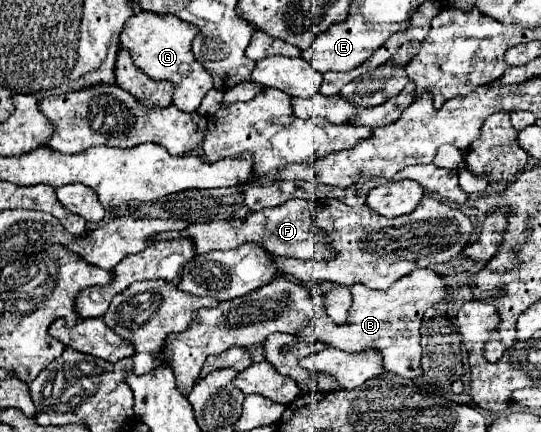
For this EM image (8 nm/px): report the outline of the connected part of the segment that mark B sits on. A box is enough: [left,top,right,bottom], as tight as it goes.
[298,269,448,379]

